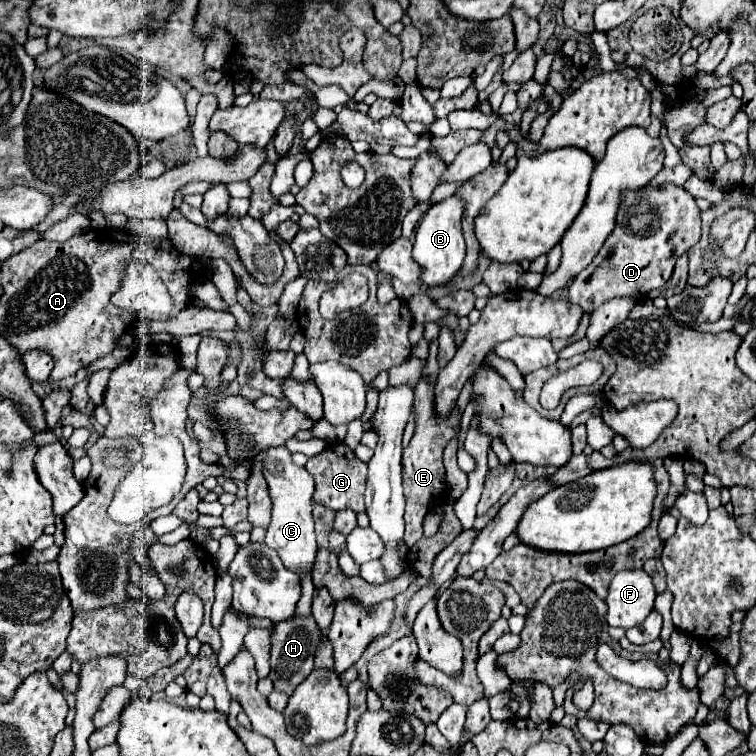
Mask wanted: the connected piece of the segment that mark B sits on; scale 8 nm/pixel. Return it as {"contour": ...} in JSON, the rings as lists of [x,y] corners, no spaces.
{"contour":[[[451,197],[439,205],[433,205],[417,225],[413,243],[413,261],[421,267],[419,281],[425,287],[447,287],[459,273],[465,259],[465,241],[459,227],[461,215],[463,215],[463,203]]]}

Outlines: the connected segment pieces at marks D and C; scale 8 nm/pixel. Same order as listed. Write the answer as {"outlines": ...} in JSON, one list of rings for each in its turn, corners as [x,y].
{"outlines":[[[[645,185],[637,191],[629,191],[625,199],[621,199],[621,207],[617,209],[615,229],[607,237],[605,245],[597,253],[597,257],[591,261],[589,267],[585,267],[569,285],[569,299],[571,303],[579,305],[585,313],[591,313],[601,303],[615,299],[615,297],[635,297],[637,301],[645,301],[647,293],[653,289],[663,287],[675,267],[675,261],[701,237],[701,211],[695,205],[695,199],[677,185]]],[[[271,449],[269,455],[263,457],[263,477],[267,481],[269,497],[273,501],[273,519],[265,535],[265,543],[279,553],[287,569],[297,573],[299,577],[309,575],[317,553],[311,517],[311,497],[315,491],[313,475],[309,475],[305,467],[299,467],[291,461],[289,449]]]]}

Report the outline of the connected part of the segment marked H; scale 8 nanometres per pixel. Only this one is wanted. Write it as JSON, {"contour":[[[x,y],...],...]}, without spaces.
{"contour":[[[307,615],[305,619],[301,617],[291,617],[289,621],[281,621],[279,625],[275,625],[273,629],[273,643],[271,643],[271,673],[269,679],[273,681],[275,691],[293,695],[293,691],[297,689],[297,685],[313,671],[313,659],[315,659],[315,651],[321,643],[321,629],[315,623],[313,615]]]}

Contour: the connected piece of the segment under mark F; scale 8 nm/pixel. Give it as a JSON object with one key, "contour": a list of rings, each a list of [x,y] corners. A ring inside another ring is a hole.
{"contour":[[[621,571],[609,583],[607,603],[607,623],[611,627],[635,627],[651,611],[657,591],[651,577],[641,571]]]}

